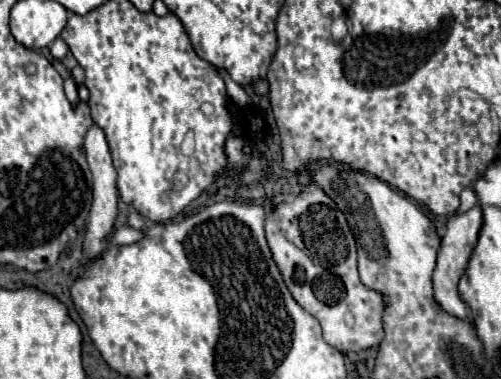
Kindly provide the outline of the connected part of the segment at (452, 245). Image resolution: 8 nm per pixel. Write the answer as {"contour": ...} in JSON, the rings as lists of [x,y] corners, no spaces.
{"contour":[[[479,206],[471,208],[463,216],[453,216],[447,222],[447,232],[441,238],[441,246],[439,246],[439,252],[437,252],[437,266],[433,270],[433,298],[435,298],[439,308],[443,308],[447,314],[451,314],[455,318],[465,318],[467,316],[467,304],[457,294],[457,282],[465,272],[467,260],[469,260],[471,250],[473,250],[473,246],[477,242],[481,224],[483,224],[483,216],[481,216]]]}

